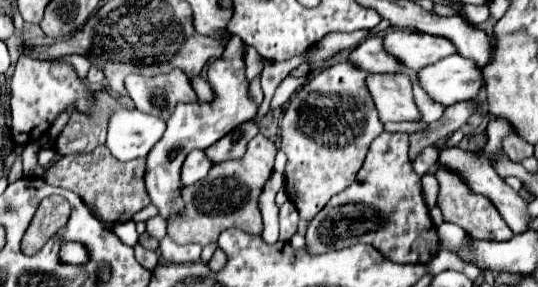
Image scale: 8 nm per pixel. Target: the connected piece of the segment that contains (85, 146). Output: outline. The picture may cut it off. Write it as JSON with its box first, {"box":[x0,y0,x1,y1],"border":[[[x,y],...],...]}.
{"box":[56,90,132,154],"border":[[[106,90],[96,94],[98,108],[92,116],[86,116],[82,112],[72,112],[70,122],[62,130],[62,134],[56,140],[58,154],[88,154],[100,144],[106,142],[106,120],[110,112],[118,106],[132,106],[132,100],[128,96],[114,98]]]}

